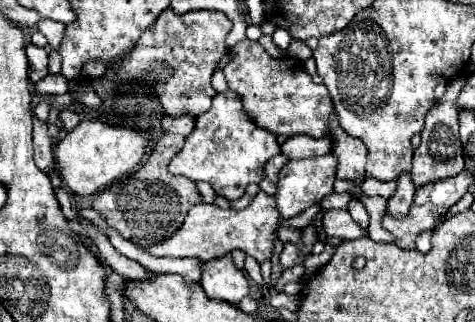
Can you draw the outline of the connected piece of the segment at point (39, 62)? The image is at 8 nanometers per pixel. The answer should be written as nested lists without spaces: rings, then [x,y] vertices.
[[[27,44],[25,52],[29,60],[29,80],[35,84],[49,74],[47,72],[47,52],[35,44]]]

